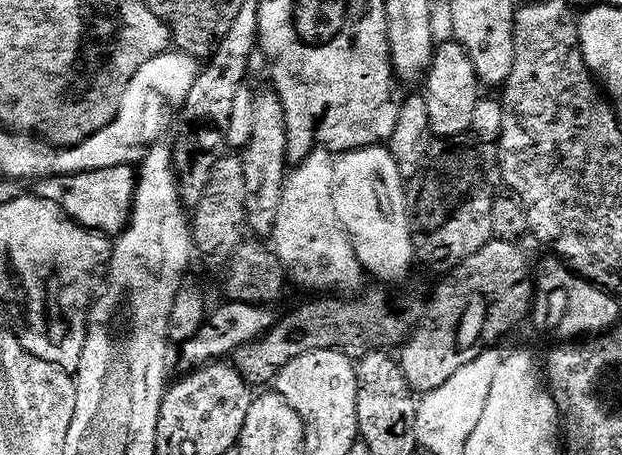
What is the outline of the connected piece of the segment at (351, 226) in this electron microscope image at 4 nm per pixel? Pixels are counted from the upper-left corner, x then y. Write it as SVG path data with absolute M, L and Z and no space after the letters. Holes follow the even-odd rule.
M388 146L344 152L335 162L333 200L339 221L353 242L362 268L385 283L397 283L407 278L415 254L413 234L409 228L407 180L400 175ZM344 195L354 195L357 199L344 199Z

